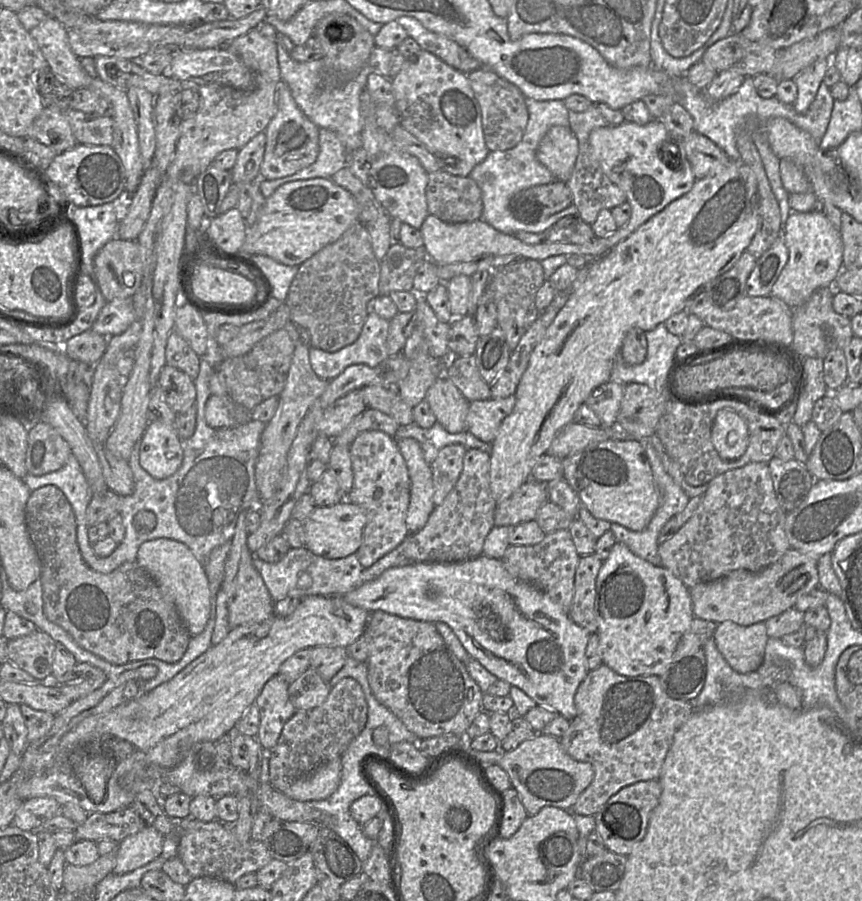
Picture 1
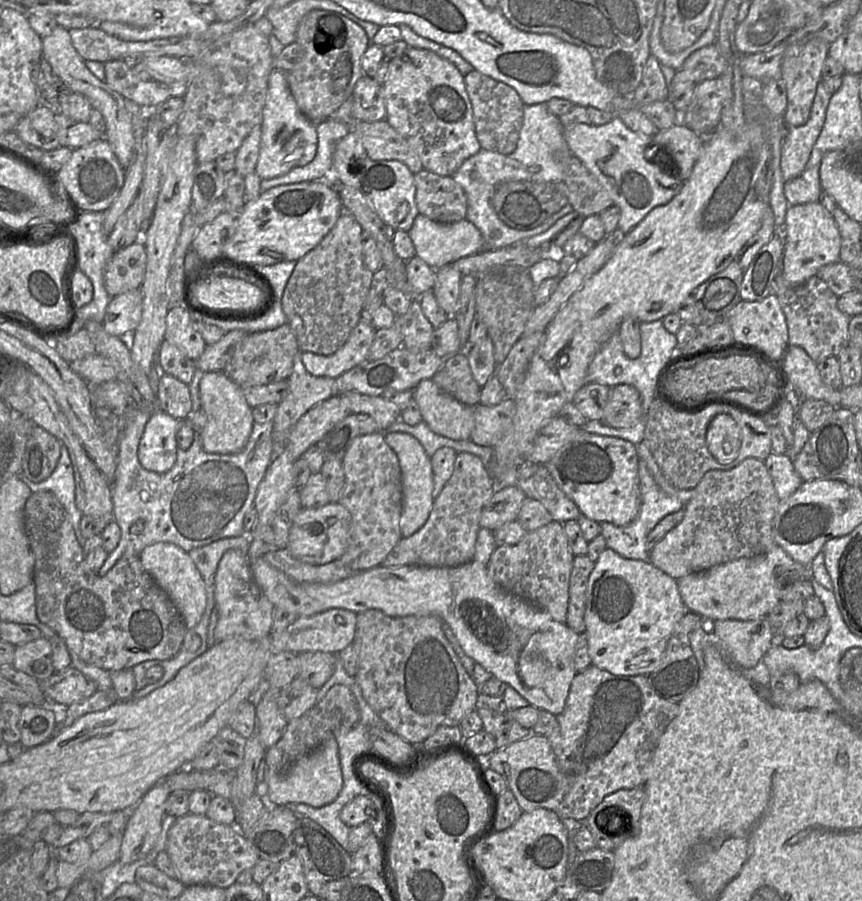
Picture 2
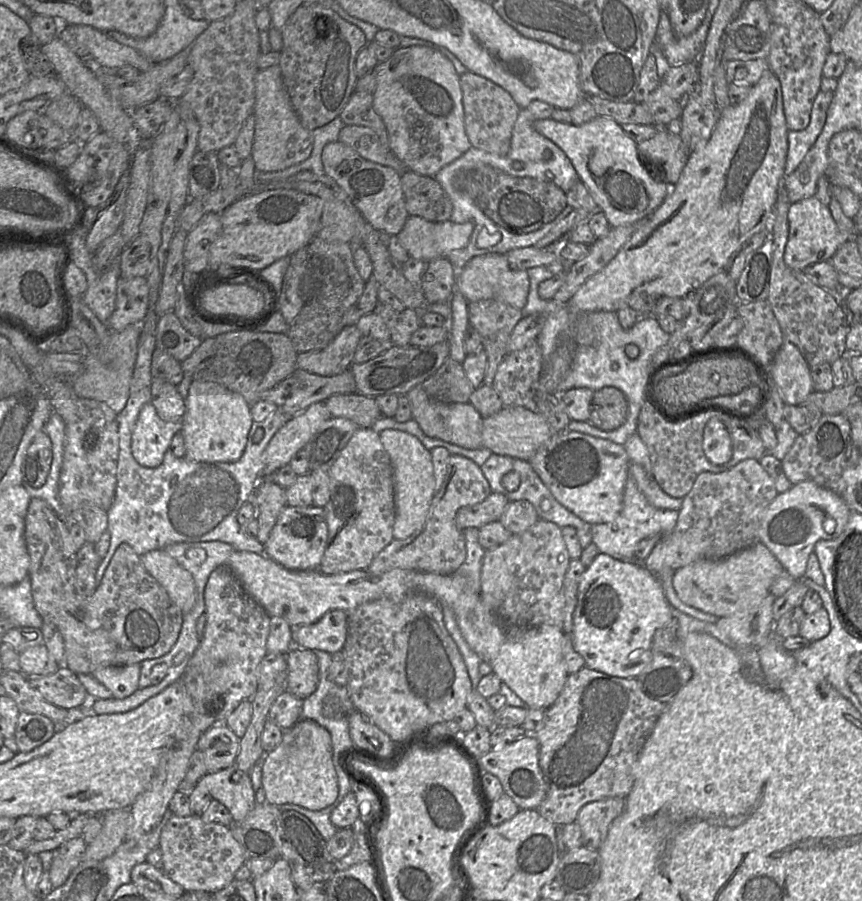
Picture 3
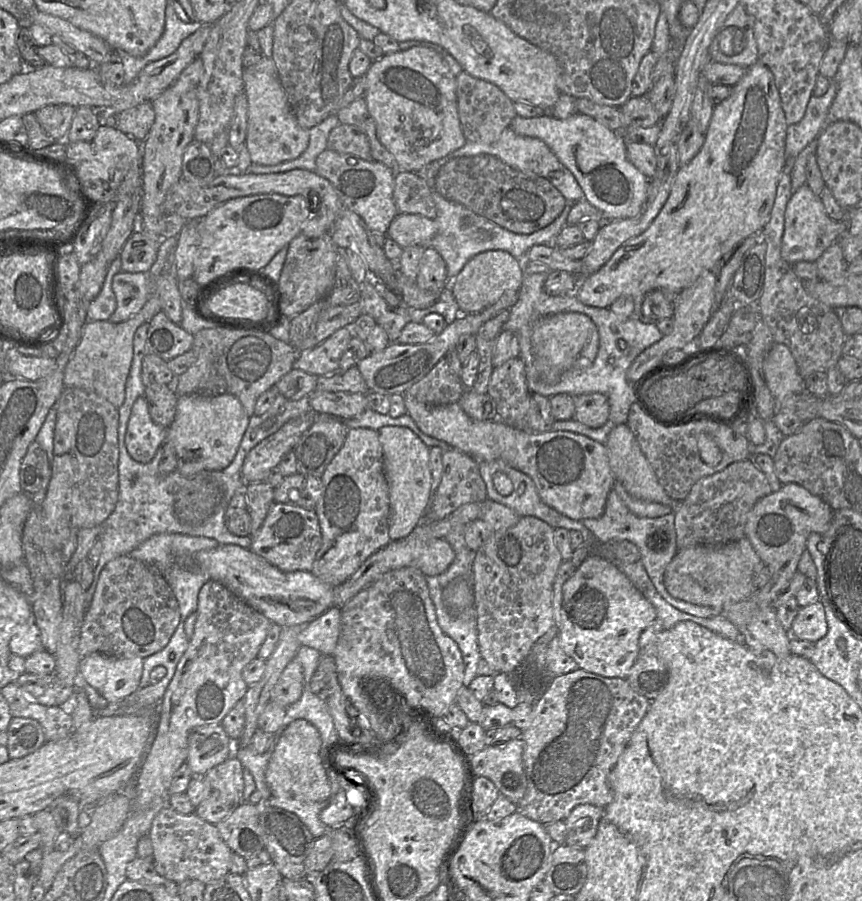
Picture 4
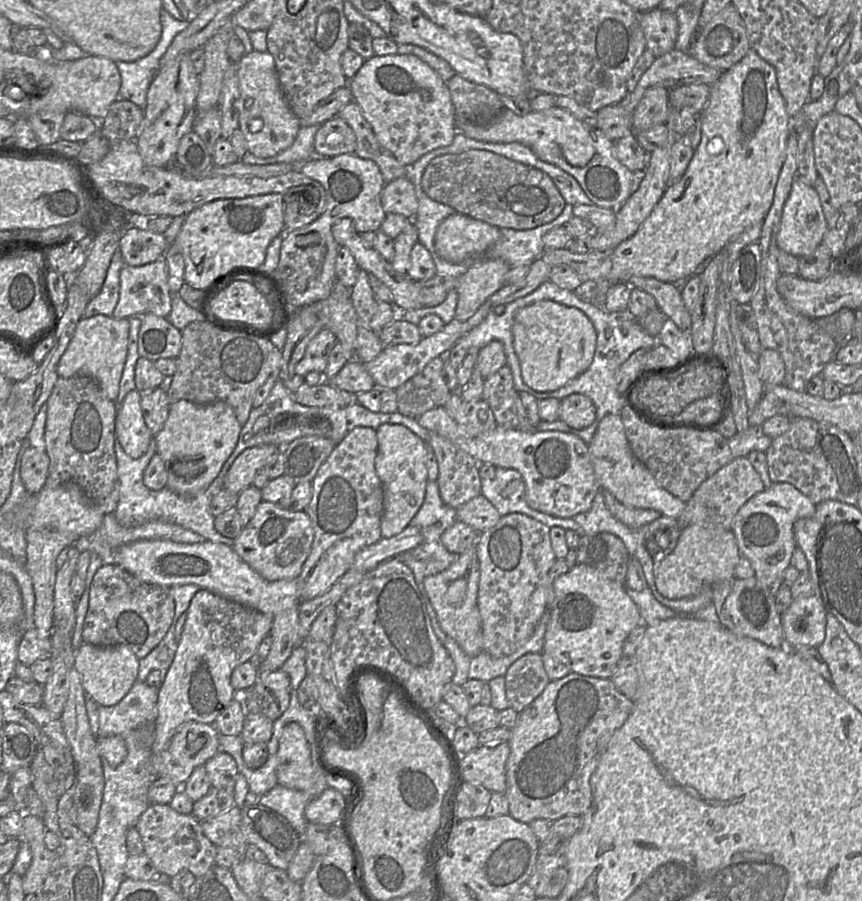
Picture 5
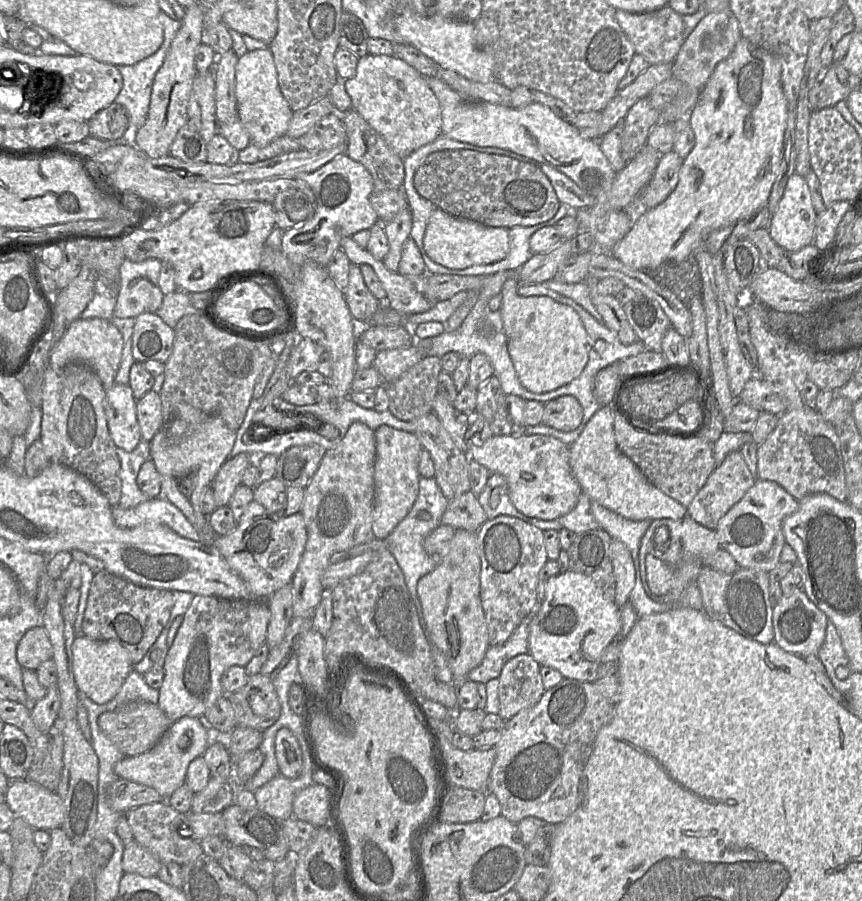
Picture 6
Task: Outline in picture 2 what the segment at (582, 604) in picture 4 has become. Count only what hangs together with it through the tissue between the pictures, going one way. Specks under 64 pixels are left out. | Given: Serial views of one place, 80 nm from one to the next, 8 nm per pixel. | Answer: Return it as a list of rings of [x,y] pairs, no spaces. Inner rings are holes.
[[[612,549],[602,552],[595,562],[588,579],[586,597],[586,630],[581,636],[587,643],[592,665],[617,676],[648,675],[652,672],[660,663],[677,624],[690,612],[682,601],[676,579],[650,562],[625,559]]]

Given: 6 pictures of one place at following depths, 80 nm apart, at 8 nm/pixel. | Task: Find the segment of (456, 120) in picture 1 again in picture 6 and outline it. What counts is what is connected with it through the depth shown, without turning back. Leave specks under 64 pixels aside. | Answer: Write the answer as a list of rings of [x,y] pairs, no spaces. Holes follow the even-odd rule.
[[[367,54],[359,57],[356,73],[344,81],[344,87],[352,108],[402,160],[441,136],[440,103],[426,77],[394,55]]]

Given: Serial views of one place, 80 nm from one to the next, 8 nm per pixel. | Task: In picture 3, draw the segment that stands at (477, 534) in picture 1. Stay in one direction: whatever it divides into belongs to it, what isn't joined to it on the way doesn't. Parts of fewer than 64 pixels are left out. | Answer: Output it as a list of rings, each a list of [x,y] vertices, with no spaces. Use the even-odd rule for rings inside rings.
[[[451,454],[447,461],[447,474],[438,491],[435,492],[430,508],[427,513],[423,528],[416,534],[407,539],[393,539],[365,569],[373,576],[381,575],[392,569],[411,569],[422,572],[437,574],[454,573],[466,559],[465,536],[455,522],[458,510],[465,506],[472,506],[484,501],[492,493],[489,483],[485,478],[480,466],[474,461],[461,455]]]

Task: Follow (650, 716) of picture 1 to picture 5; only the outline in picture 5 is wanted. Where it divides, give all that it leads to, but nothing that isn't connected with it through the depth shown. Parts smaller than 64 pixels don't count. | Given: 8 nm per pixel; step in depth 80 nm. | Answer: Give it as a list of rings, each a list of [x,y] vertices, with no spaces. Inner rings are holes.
[[[571,672],[562,679],[550,681],[543,692],[527,708],[518,713],[516,724],[511,729],[511,737],[508,740],[510,754],[505,767],[507,787],[504,793],[509,803],[508,814],[514,819],[526,824],[535,819],[555,821],[566,815],[582,815],[591,807],[592,804],[590,778],[596,770],[599,760],[605,752],[612,736],[625,723],[632,711],[632,708],[633,700],[623,695],[609,678],[596,678]]]

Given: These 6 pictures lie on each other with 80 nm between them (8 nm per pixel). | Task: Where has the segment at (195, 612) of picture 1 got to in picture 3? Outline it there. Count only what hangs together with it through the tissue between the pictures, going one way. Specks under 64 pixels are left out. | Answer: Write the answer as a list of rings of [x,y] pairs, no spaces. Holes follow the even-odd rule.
[[[154,549],[140,556],[145,569],[166,590],[182,614],[189,612],[196,600],[192,574],[163,549]]]

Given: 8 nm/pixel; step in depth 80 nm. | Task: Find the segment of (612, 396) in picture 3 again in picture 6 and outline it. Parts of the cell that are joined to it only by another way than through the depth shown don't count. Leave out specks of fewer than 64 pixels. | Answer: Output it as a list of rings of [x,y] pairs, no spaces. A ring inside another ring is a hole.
[[[570,395],[544,403],[542,424],[561,431],[577,429],[583,419],[583,408],[579,401]]]

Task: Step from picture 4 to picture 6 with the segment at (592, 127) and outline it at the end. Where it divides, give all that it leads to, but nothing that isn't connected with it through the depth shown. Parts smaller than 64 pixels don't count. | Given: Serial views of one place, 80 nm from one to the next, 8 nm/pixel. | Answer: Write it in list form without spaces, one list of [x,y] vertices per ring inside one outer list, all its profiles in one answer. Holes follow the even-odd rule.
[[[426,77],[441,111],[441,135],[480,147],[507,149],[551,166],[573,180],[594,199],[608,187],[616,171],[600,149],[598,140],[584,138],[579,130],[549,107],[531,103],[524,107],[505,107],[485,101],[465,100],[442,80]]]

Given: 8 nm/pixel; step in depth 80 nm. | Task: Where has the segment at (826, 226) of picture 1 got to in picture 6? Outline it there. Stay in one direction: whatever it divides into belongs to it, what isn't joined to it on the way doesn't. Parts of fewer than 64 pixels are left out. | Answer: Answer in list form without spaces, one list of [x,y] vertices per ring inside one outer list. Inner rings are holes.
[[[798,173],[788,179],[784,194],[768,229],[772,240],[787,252],[795,252],[813,243],[817,212],[807,182]]]

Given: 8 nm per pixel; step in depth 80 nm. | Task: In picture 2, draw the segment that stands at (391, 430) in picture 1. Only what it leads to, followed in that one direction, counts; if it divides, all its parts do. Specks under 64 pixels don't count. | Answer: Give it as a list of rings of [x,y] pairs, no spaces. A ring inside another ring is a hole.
[[[363,413],[349,414],[337,423],[316,445],[321,450],[325,460],[342,460],[357,436],[375,431],[379,431],[379,426],[371,416]]]

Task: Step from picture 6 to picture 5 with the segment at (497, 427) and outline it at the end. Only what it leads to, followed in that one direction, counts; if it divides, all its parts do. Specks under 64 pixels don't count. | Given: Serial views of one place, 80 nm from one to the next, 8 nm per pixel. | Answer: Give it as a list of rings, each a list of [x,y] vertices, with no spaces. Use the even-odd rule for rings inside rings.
[[[507,365],[501,367],[495,374],[491,375],[485,380],[483,385],[482,399],[486,401],[487,404],[489,405],[494,415],[496,425],[523,432],[535,432],[535,431],[526,431],[526,429],[529,427],[529,423],[526,418],[526,409],[524,408],[520,400],[519,392],[515,389],[511,370]]]

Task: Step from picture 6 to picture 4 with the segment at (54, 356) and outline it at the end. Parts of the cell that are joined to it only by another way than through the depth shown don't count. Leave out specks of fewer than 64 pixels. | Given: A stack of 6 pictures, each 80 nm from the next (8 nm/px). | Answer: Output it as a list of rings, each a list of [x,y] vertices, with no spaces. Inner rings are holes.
[[[150,296],[138,313],[123,322],[87,321],[82,327],[79,342],[64,368],[64,385],[92,391],[118,409],[125,400],[125,385],[133,358],[134,333],[141,324],[149,322],[161,311],[159,297]]]

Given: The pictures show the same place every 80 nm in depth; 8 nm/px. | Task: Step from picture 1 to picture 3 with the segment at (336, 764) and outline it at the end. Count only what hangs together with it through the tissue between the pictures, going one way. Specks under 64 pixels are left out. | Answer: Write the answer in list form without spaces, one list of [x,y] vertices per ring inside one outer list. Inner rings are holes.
[[[301,719],[284,730],[281,743],[262,759],[262,784],[266,802],[275,806],[295,804],[309,810],[321,810],[332,805],[339,794],[337,773],[333,762],[333,747],[329,732],[312,720]]]

